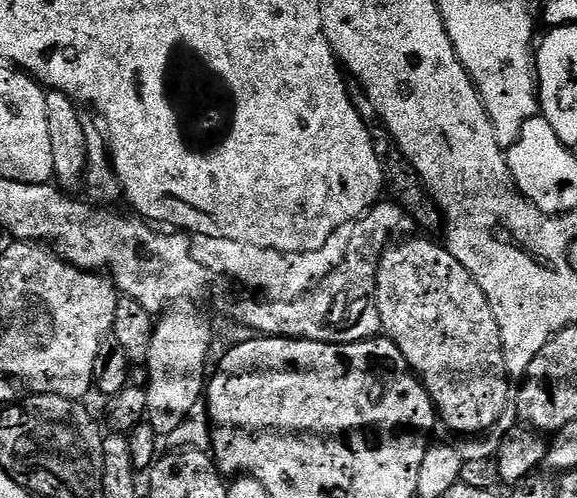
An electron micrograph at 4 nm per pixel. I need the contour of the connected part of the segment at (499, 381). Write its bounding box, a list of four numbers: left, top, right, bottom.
[375,239,513,435]

